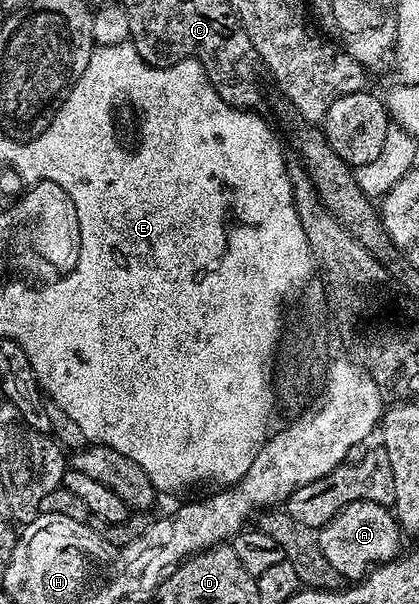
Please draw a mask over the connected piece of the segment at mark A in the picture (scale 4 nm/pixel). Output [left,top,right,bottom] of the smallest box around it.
[318,502,401,582]

